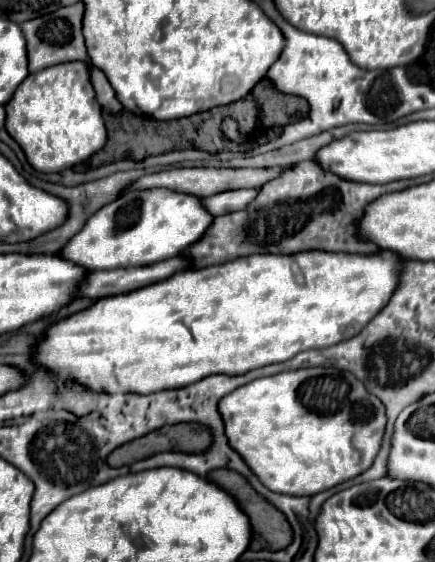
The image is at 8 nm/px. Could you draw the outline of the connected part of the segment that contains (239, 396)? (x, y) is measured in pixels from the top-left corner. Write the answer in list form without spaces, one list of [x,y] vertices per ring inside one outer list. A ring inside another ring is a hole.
[[[306,368],[306,370],[290,370],[290,372],[280,372],[276,376],[270,376],[270,378],[258,378],[242,388],[236,388],[232,394],[224,396],[220,400],[220,414],[222,414],[222,420],[224,420],[224,426],[226,426],[226,436],[230,440],[230,446],[246,460],[246,464],[252,468],[252,472],[262,480],[262,484],[266,488],[270,488],[272,492],[278,492],[278,494],[290,494],[290,496],[314,496],[318,492],[324,492],[336,484],[342,484],[346,480],[352,480],[356,478],[358,474],[366,472],[380,446],[382,446],[382,436],[384,436],[384,430],[386,430],[386,406],[382,404],[382,400],[374,394],[370,394],[360,380],[354,378],[354,374],[350,372],[344,372],[344,370],[336,370],[336,368]],[[340,382],[348,382],[348,392],[346,394],[340,394]]]

